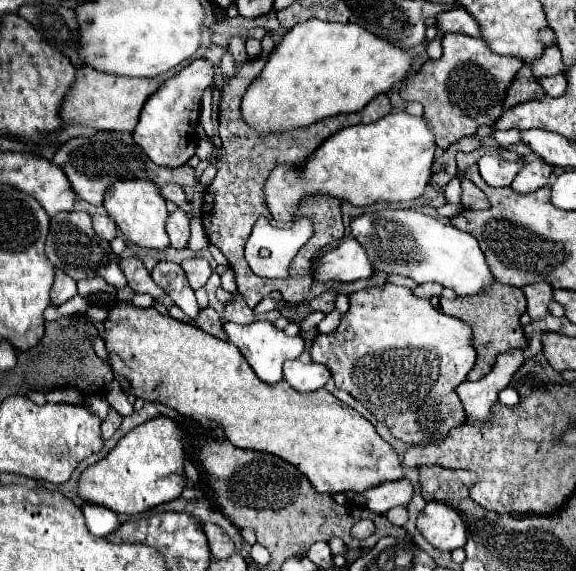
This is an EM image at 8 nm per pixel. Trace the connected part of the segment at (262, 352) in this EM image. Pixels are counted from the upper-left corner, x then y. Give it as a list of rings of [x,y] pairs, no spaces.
[[[254,321],[250,325],[224,323],[224,331],[228,335],[228,343],[240,349],[254,373],[266,383],[278,383],[282,379],[282,363],[286,359],[296,359],[304,351],[302,337],[288,337],[284,331],[276,329],[272,321]]]

